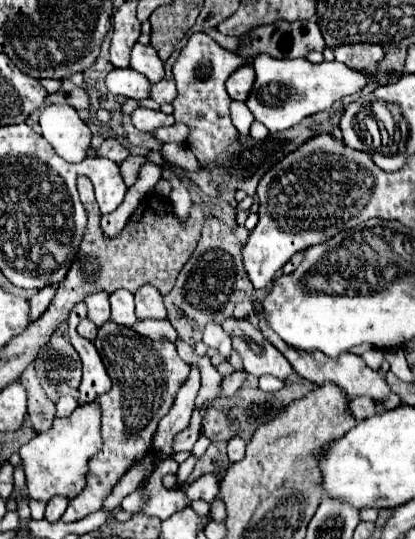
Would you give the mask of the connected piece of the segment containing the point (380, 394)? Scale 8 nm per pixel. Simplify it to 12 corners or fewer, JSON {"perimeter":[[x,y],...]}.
{"perimeter":[[265,325],[261,333],[315,385],[331,381],[349,399],[389,397],[385,377],[359,355],[337,361],[323,353],[297,353]]}

